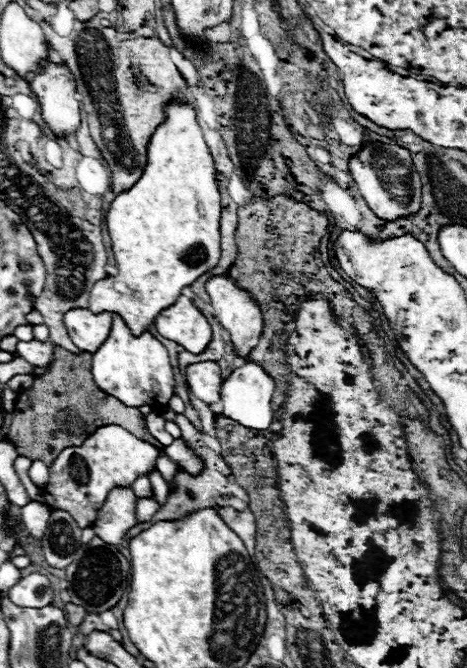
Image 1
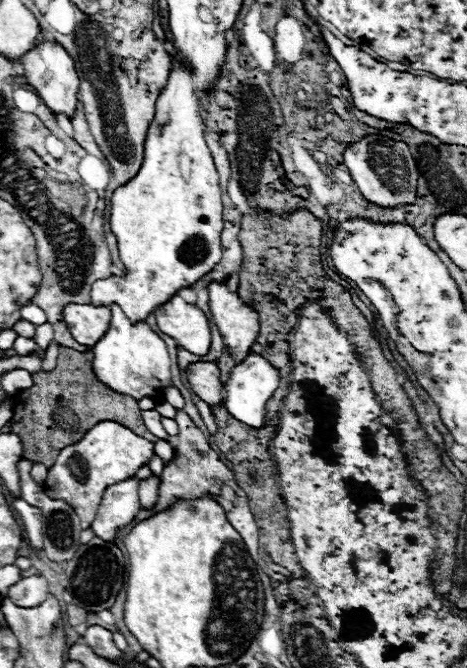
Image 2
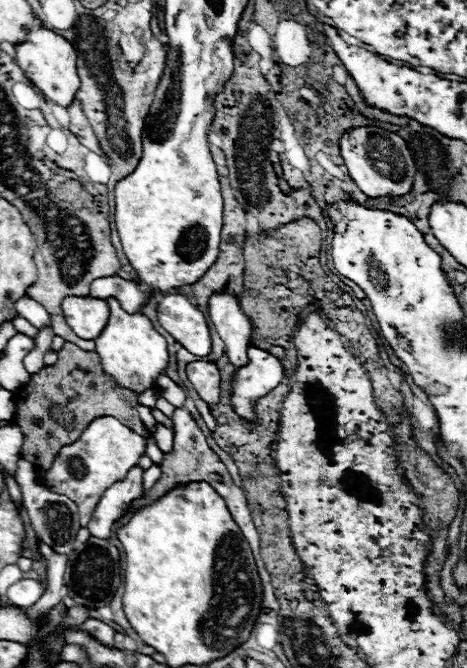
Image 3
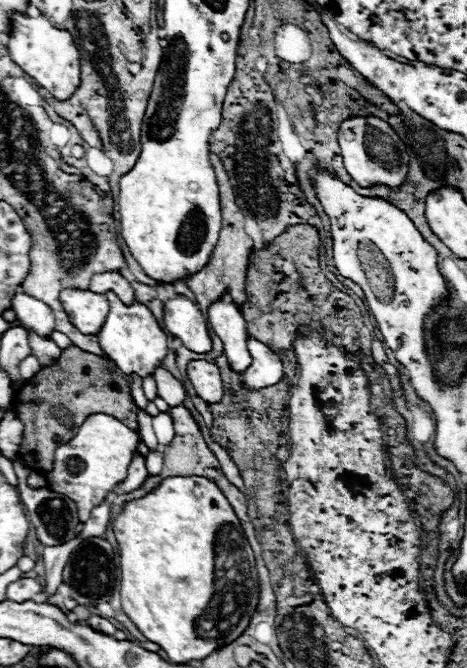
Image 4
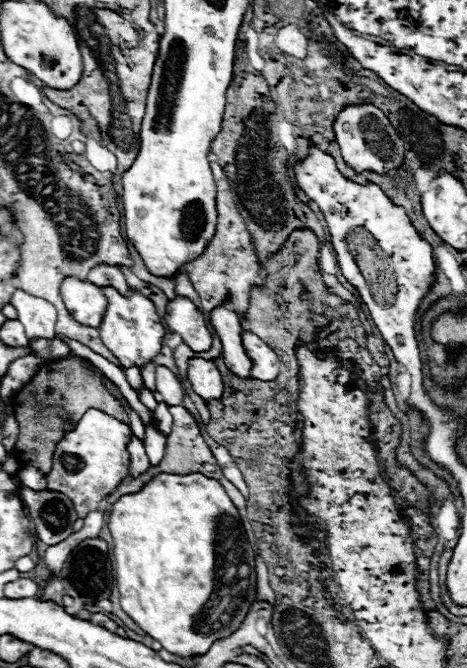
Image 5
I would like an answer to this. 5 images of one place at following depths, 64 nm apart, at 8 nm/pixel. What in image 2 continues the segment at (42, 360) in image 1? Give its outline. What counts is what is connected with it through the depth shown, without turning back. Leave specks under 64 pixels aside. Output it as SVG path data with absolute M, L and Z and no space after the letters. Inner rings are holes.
M18 336L16 342L14 342L14 352L20 354L20 356L30 356L30 354L34 354L34 352L40 352L40 348L38 348L38 344L36 344L34 340Z

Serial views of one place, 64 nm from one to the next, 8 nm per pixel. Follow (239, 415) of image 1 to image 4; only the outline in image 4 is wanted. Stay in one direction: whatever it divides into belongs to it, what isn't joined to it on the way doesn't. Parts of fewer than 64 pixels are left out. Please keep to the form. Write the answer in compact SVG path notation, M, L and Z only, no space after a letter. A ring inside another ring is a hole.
M248 338L248 352L252 356L252 364L240 374L246 390L268 388L282 380L284 376L282 362L266 344L254 338Z

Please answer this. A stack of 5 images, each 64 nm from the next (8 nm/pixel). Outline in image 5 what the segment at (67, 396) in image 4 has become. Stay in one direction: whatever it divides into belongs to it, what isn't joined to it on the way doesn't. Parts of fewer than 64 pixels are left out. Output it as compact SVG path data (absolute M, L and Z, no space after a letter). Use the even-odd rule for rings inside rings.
M74 354L66 358L52 360L50 364L44 364L38 374L26 382L12 400L14 416L20 422L22 436L18 440L18 460L24 466L32 466L47 474L52 468L52 452L58 440L66 436L66 432L74 430L74 426L80 422L86 410L96 408L102 410L124 424L130 426L130 418L126 408L118 398L114 398L108 388L104 386L102 378L84 366L82 360L78 360ZM18 400L18 402L16 402ZM38 458L38 460L36 460Z

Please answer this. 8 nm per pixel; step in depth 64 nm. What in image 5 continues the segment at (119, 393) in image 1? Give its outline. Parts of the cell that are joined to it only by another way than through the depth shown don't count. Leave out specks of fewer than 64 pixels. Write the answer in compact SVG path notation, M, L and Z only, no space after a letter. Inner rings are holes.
M102 288L102 290L104 296L108 298L108 308L100 324L100 340L120 360L122 368L138 366L142 370L162 350L162 338L166 330L160 322L160 316L156 314L154 304L142 294L130 292L128 296L120 296L114 288Z

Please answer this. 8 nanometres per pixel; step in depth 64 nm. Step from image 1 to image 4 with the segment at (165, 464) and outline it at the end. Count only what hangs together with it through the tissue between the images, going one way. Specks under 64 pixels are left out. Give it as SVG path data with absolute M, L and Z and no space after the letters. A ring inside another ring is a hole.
M160 414L160 416L154 416L152 418L152 426L154 426L154 432L156 432L156 438L162 446L168 446L170 440L174 438L174 428L172 428L172 418L168 414Z

